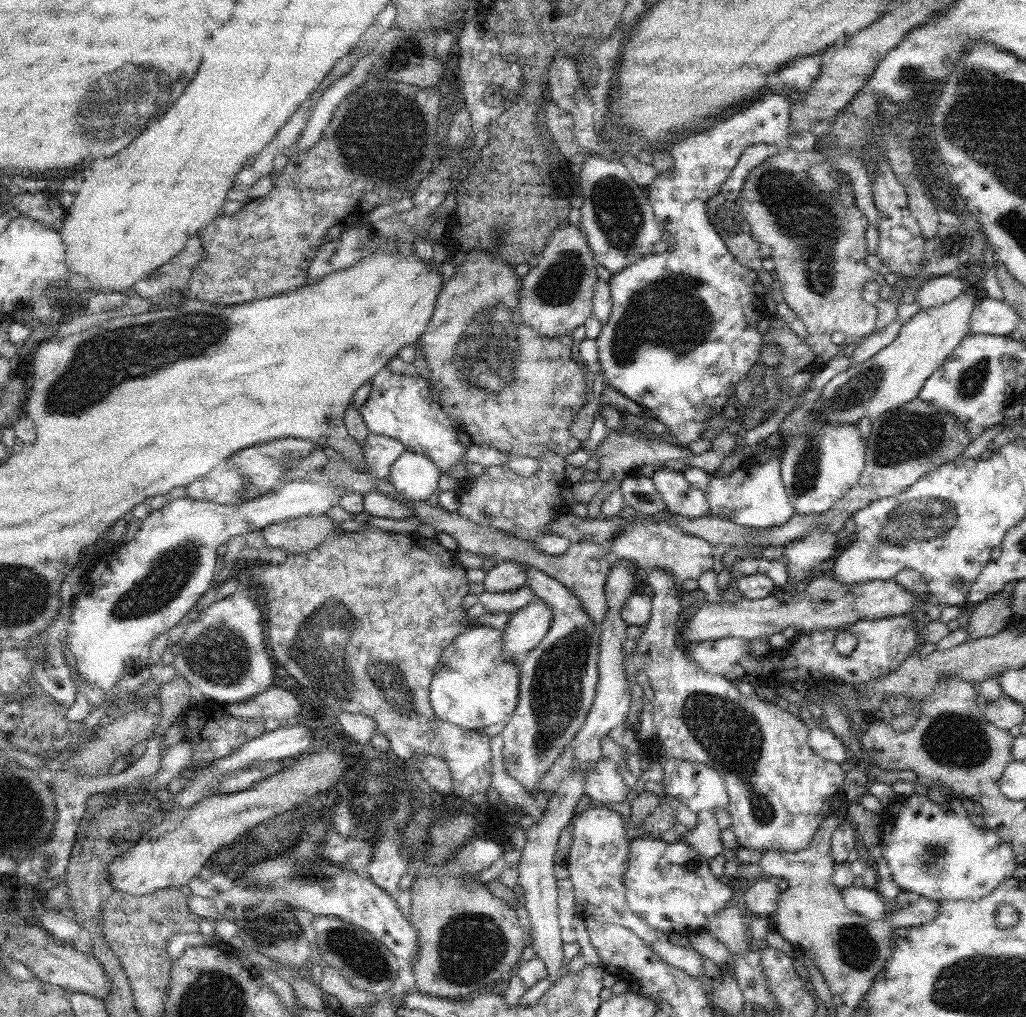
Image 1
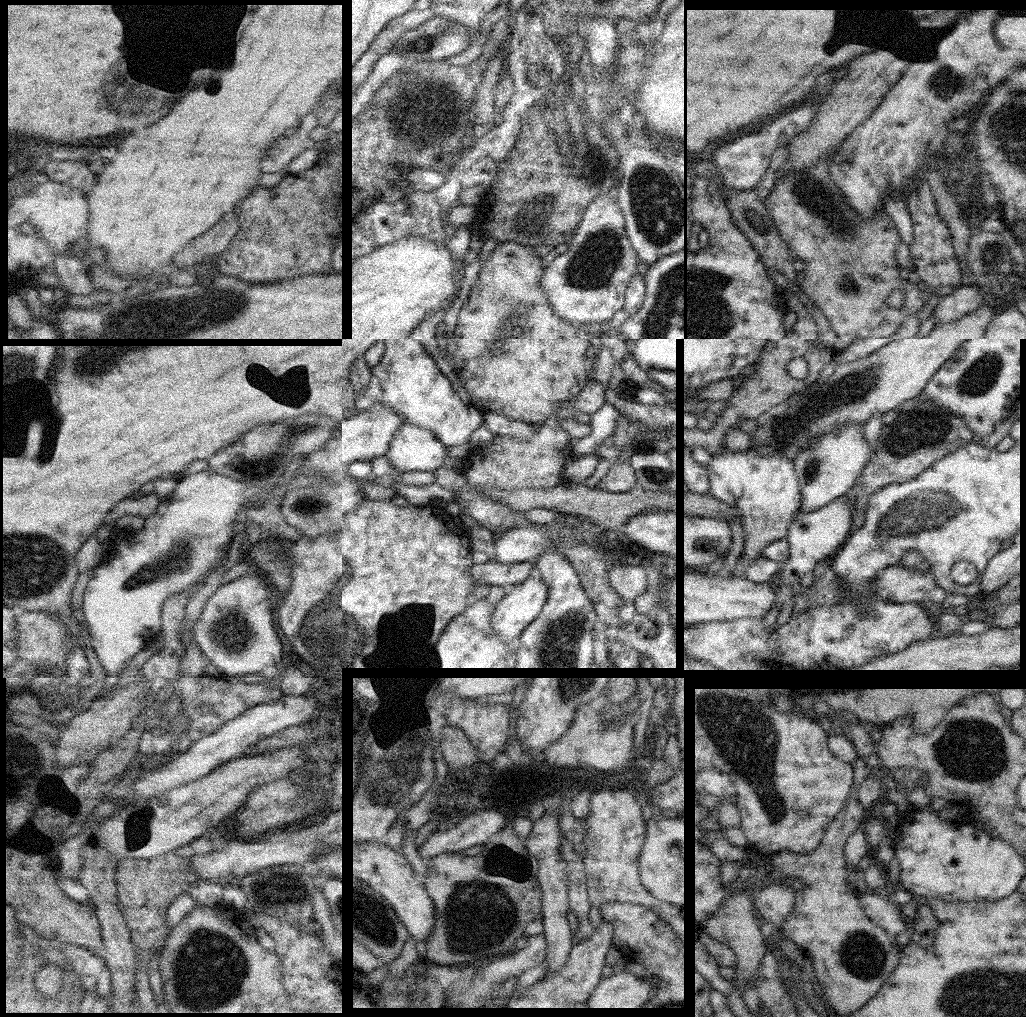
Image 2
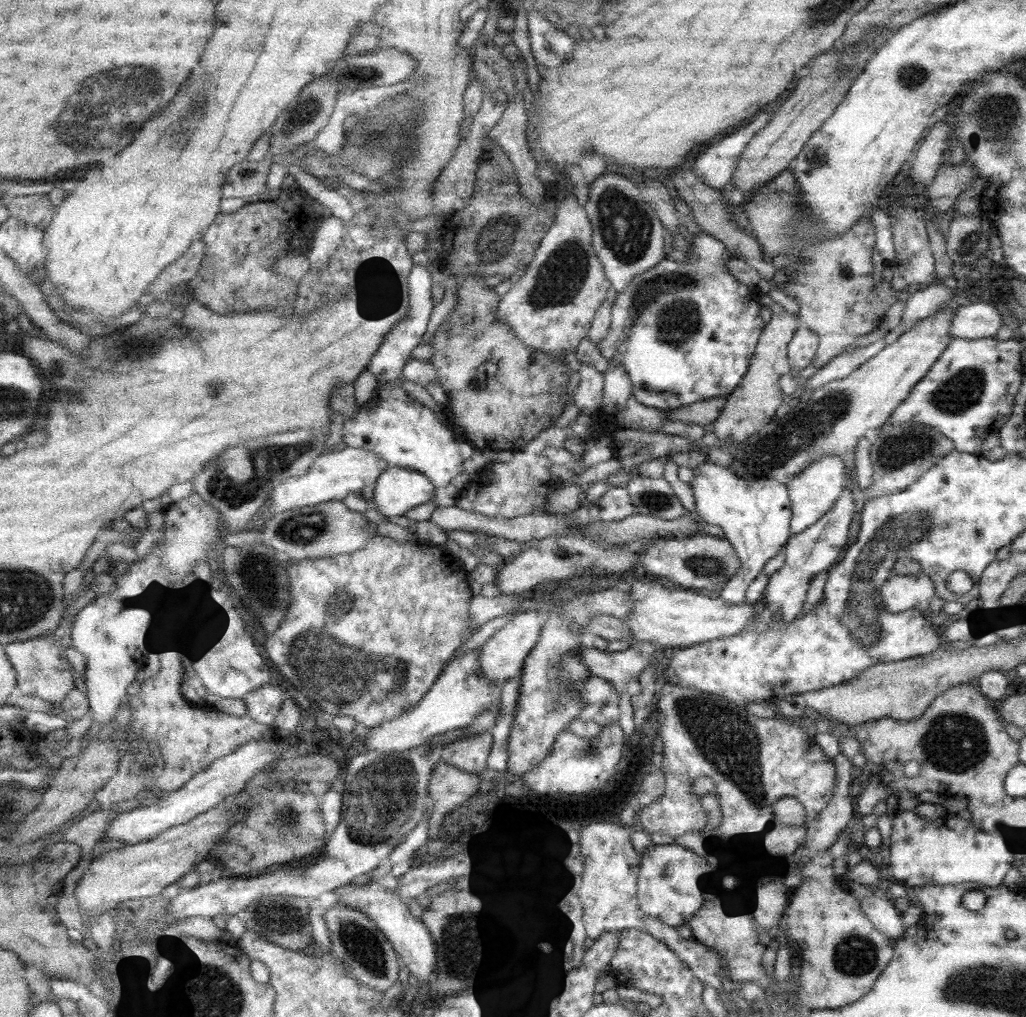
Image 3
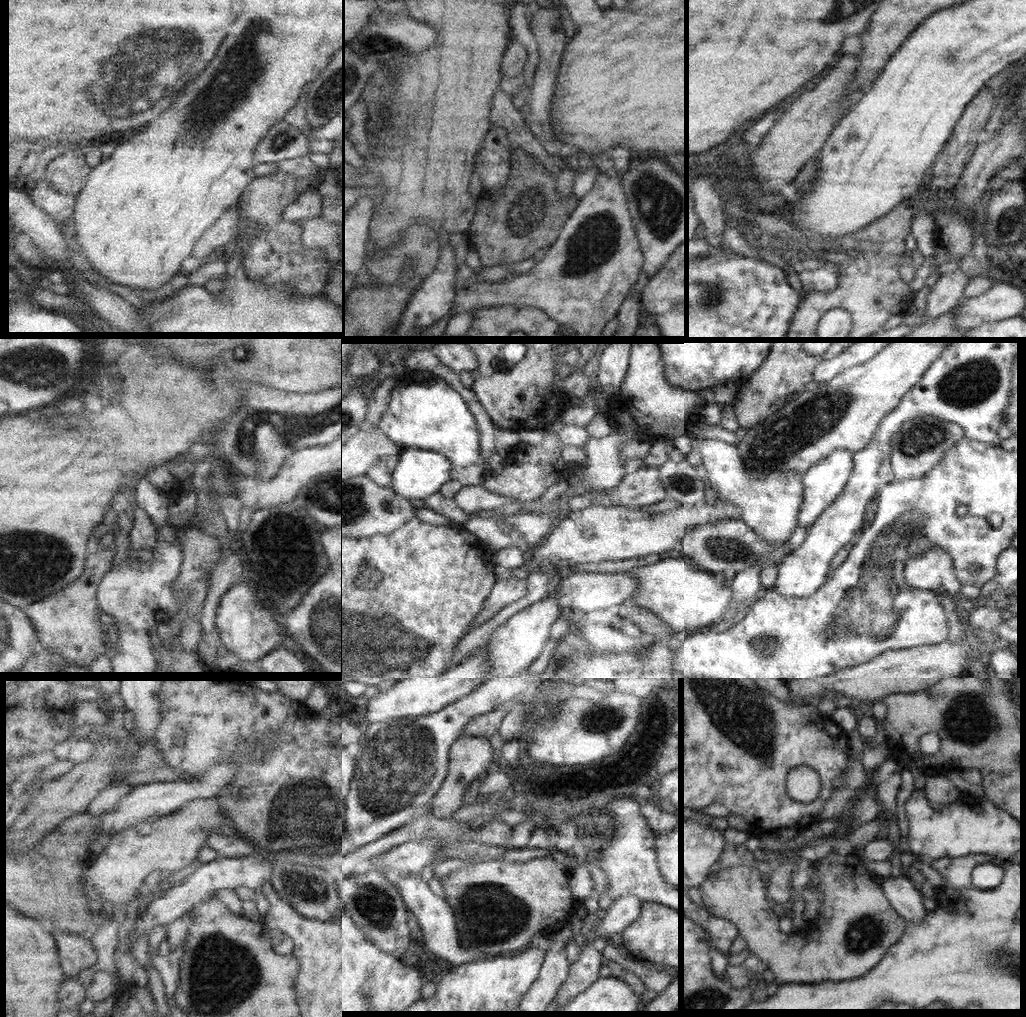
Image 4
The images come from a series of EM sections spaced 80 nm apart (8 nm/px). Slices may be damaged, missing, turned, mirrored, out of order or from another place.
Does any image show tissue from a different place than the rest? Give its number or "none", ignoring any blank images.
none

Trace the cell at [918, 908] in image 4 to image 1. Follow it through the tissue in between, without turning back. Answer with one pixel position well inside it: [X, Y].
[866, 902]

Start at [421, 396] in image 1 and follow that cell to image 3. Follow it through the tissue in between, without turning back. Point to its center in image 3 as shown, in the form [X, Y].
[406, 434]

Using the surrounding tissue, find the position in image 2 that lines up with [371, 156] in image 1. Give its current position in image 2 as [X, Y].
[410, 130]

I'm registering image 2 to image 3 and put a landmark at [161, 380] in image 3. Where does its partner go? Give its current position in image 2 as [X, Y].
[184, 353]

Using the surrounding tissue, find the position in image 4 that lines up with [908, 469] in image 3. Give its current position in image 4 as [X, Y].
[924, 454]

